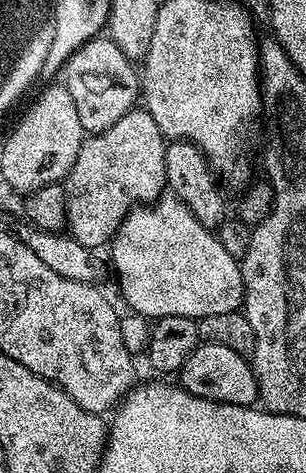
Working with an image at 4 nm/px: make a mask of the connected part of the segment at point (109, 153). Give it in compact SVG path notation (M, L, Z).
M132 110L108 130L87 135L64 181L68 235L80 246L98 250L113 240L130 209L159 199L167 187L167 143L160 126L145 110Z

